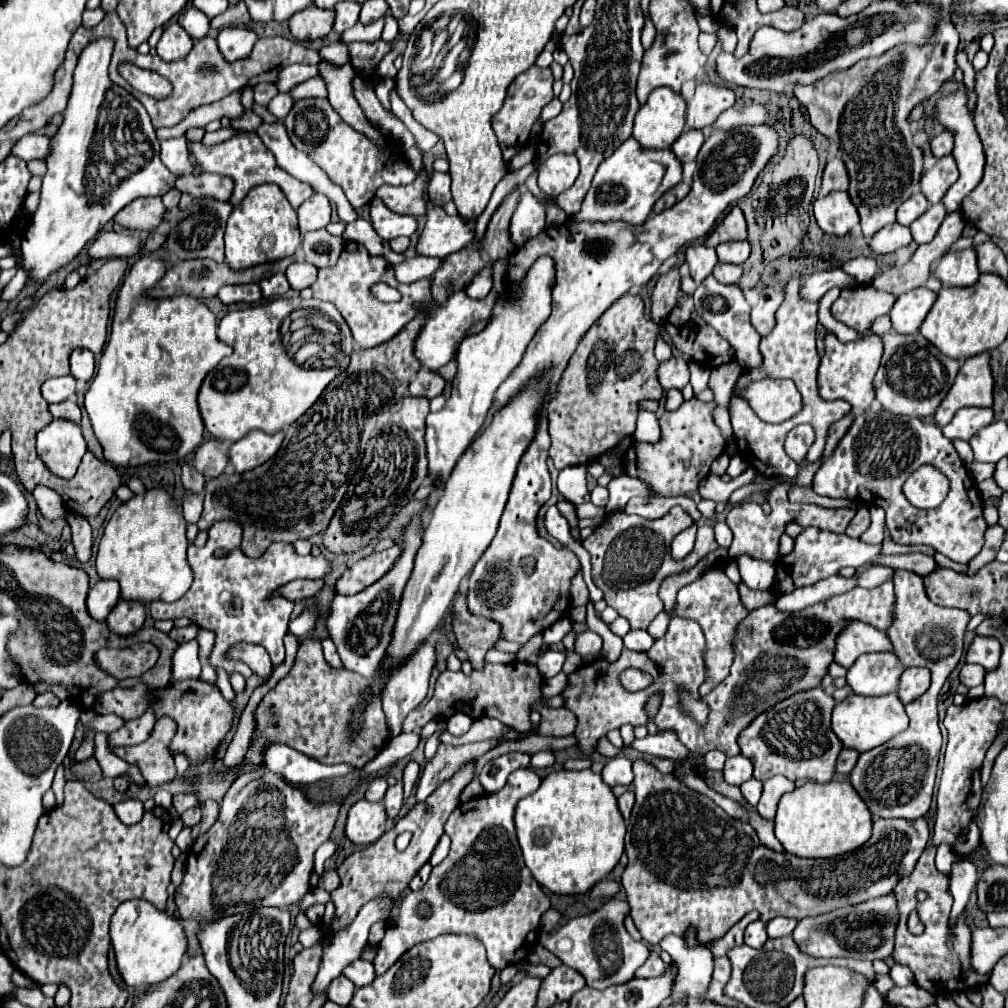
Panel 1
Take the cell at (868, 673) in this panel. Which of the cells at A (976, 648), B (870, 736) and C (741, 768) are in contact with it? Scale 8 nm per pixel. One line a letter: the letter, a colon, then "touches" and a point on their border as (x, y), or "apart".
A: apart
B: touches (873, 695)
C: apart

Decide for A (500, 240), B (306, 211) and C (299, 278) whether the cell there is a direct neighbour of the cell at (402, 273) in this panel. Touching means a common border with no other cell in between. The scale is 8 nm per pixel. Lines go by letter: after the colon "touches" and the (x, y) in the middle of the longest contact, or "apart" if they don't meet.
A: touches (438, 267)
B: apart
C: apart

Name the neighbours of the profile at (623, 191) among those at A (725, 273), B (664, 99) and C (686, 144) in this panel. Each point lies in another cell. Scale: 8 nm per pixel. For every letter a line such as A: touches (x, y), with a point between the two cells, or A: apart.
A: apart
B: touches (648, 147)
C: touches (675, 156)

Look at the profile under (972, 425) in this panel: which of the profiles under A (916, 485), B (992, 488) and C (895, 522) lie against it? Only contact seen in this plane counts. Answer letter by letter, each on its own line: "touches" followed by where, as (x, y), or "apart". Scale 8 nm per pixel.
A: apart
B: apart
C: touches (944, 435)

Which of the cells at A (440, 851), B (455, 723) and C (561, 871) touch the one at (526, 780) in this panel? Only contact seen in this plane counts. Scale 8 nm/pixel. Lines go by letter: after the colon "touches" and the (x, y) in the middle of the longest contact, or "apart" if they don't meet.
A: touches (448, 851)
B: apart
C: touches (517, 836)

